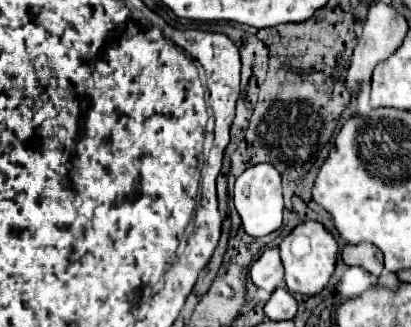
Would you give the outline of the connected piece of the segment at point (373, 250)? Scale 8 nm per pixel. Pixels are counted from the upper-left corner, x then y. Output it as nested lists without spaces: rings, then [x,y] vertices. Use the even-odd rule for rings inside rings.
[[[358,243],[358,245],[348,245],[342,249],[342,261],[346,265],[356,265],[372,275],[380,275],[384,269],[384,257],[380,249],[372,243]]]

